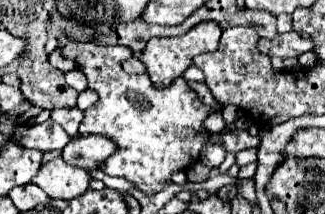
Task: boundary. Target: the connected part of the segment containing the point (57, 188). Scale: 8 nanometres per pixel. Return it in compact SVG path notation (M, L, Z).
M53 158L47 164L41 164L39 174L31 180L37 184L49 198L77 198L89 188L91 176L77 166L63 162L63 158Z

